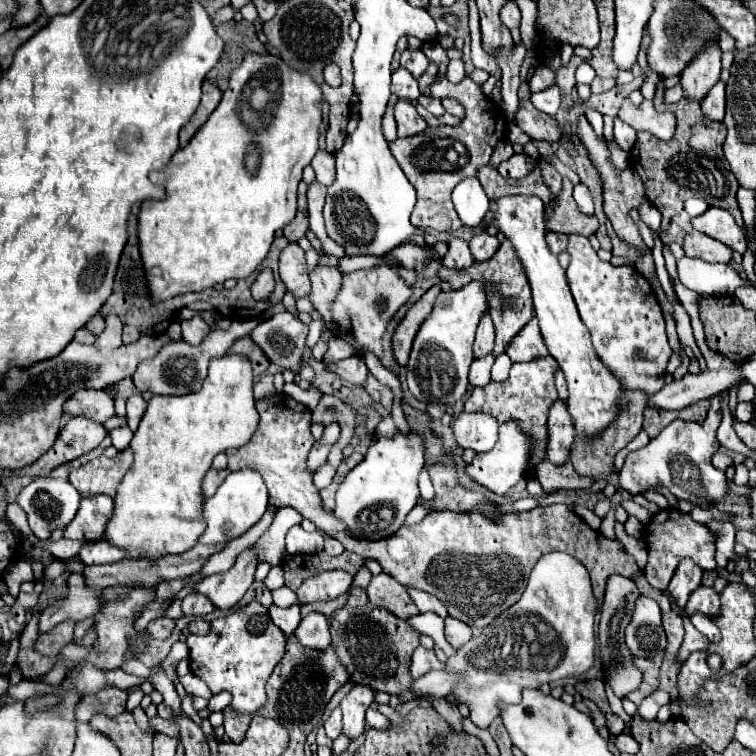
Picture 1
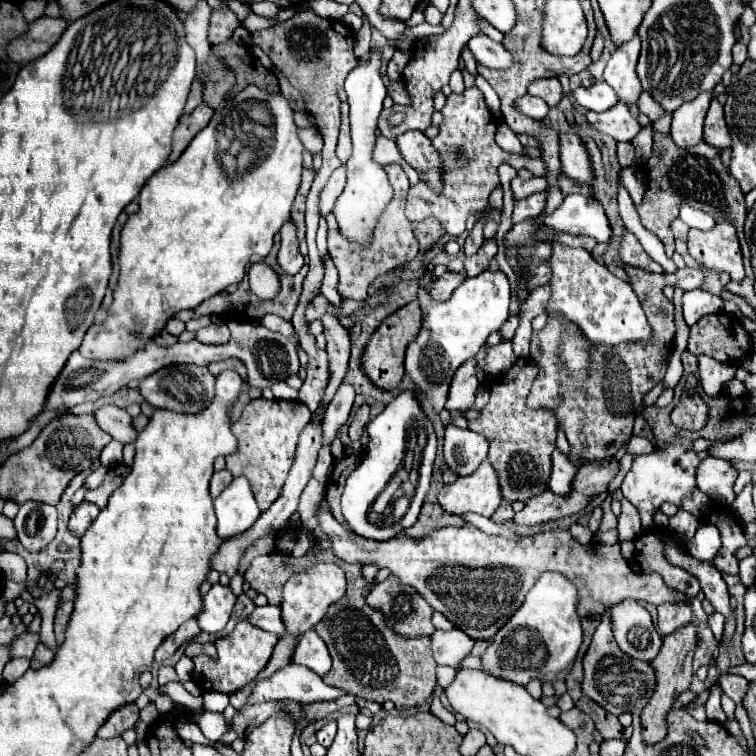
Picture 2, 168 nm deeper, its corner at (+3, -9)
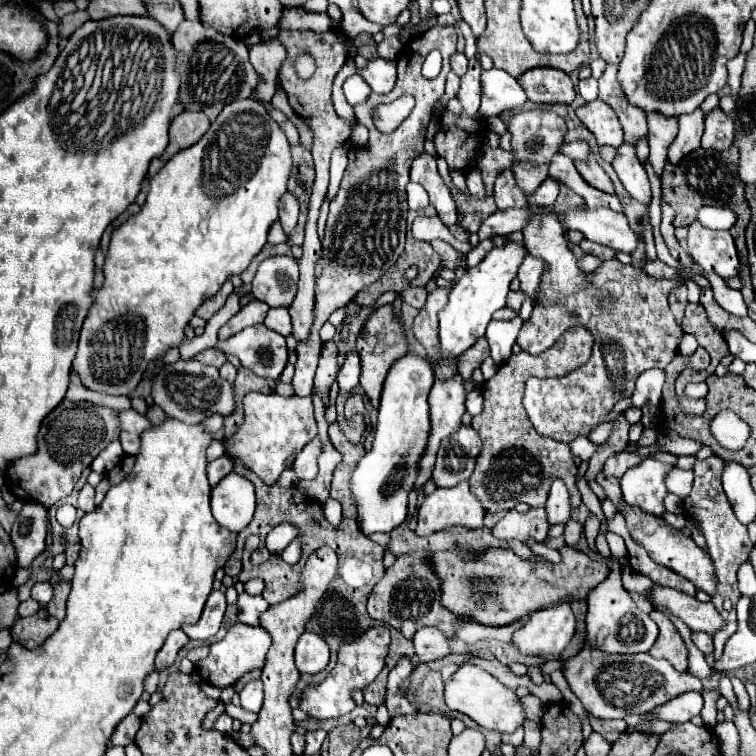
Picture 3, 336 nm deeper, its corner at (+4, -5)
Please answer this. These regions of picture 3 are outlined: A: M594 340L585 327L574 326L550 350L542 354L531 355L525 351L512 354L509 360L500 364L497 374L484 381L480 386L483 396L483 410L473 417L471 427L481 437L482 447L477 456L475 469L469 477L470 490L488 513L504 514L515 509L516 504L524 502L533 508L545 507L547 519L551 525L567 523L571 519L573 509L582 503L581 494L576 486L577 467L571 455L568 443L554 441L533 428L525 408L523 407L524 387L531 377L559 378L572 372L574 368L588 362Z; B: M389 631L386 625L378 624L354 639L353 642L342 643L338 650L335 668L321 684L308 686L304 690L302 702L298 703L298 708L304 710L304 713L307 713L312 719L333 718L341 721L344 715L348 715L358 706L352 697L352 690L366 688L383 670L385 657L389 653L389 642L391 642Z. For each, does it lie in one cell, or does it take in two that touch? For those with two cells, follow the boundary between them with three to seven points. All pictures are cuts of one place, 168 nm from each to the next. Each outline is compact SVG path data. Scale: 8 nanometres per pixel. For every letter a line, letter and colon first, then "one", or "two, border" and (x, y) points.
A: two, border (544, 506), (550, 484), (559, 477), (567, 487), (570, 503), (574, 508)
B: one

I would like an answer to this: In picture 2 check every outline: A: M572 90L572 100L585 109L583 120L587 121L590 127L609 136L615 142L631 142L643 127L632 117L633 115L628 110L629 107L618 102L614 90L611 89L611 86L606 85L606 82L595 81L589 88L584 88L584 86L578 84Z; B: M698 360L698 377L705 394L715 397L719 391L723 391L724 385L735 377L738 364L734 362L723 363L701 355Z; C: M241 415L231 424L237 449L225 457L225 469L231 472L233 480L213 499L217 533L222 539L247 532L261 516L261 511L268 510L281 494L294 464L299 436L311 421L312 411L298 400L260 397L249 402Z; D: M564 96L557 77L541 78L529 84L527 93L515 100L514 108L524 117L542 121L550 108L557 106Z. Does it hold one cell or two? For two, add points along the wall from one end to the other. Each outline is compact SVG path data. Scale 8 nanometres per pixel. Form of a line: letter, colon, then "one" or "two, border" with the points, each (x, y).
A: two, border (617, 103), (602, 111), (587, 110), (585, 112)
B: one
C: two, border (233, 477), (242, 476), (247, 480), (260, 511)
D: two, border (527, 93), (538, 96), (549, 108)

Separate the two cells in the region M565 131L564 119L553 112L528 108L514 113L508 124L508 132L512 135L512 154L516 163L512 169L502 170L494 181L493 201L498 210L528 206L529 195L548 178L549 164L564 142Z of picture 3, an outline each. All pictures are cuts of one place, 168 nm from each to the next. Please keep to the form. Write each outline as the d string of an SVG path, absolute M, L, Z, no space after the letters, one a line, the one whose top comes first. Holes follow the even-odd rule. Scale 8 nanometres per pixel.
M540 108L516 111L510 120L508 132L512 135L512 154L516 161L512 172L517 179L517 185L528 197L548 178L549 164L564 142L565 131L566 124L562 117Z
M512 169L502 170L494 181L493 201L498 210L511 208L525 208L528 206L527 198L522 188L517 185Z

